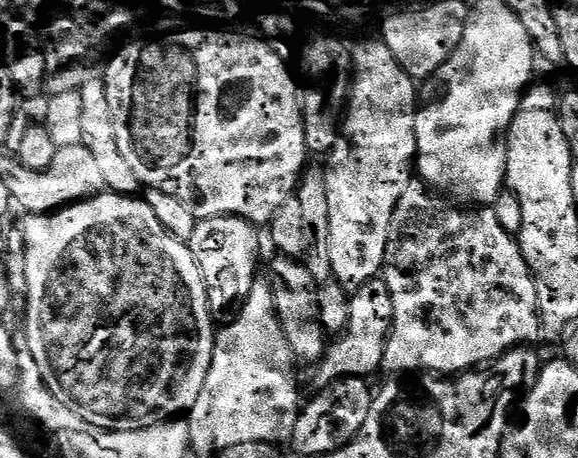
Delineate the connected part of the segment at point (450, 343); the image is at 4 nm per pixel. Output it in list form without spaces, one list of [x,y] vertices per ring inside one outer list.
[[[417,177],[409,180],[407,189],[403,189],[403,197],[399,197],[383,268],[393,306],[393,324],[381,358],[381,371],[387,373],[386,376],[432,373],[438,377],[456,377],[488,364],[514,347],[533,345],[543,335],[537,310],[537,286],[521,252],[520,242],[499,225],[499,217],[495,217],[492,206],[462,209],[452,205],[457,206],[448,198],[431,193]]]

